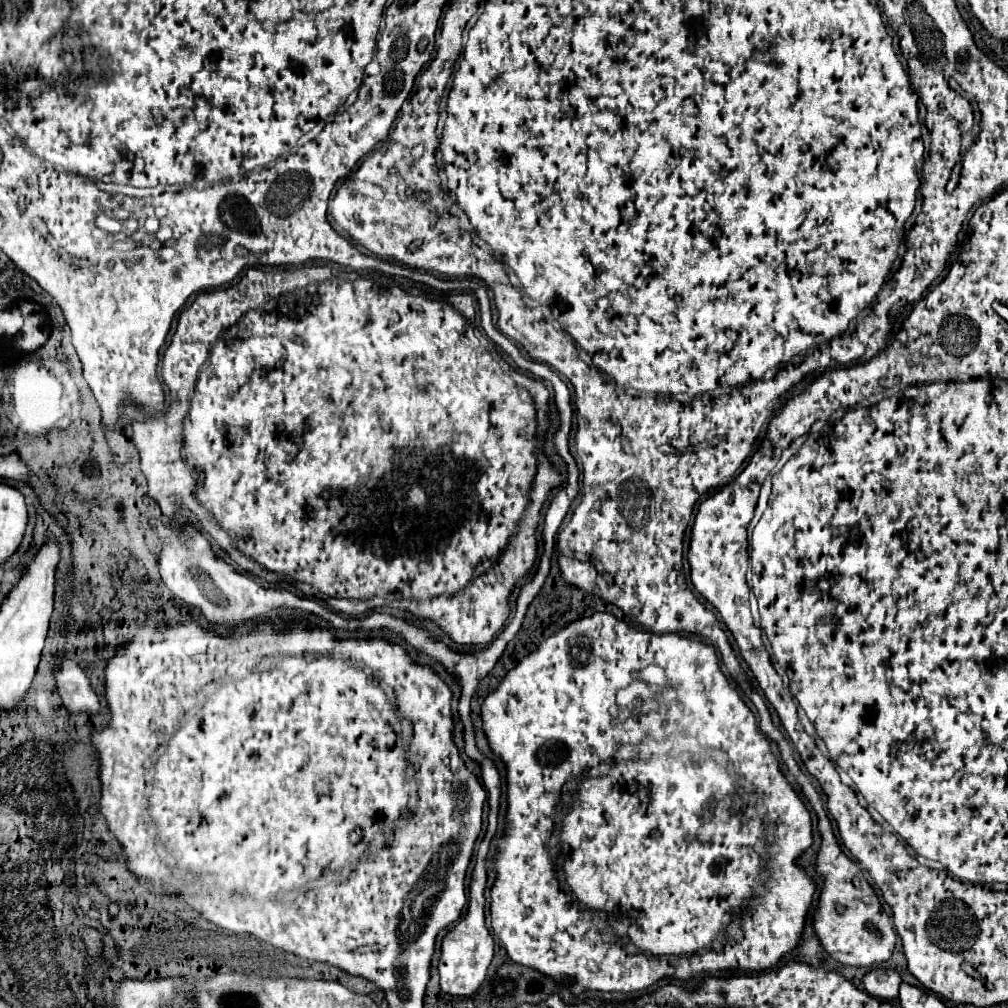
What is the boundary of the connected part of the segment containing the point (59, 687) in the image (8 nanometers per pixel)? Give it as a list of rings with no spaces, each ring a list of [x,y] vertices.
[[[60,661],[60,665],[54,667],[54,679],[56,691],[66,709],[98,713],[98,697],[76,661]]]

